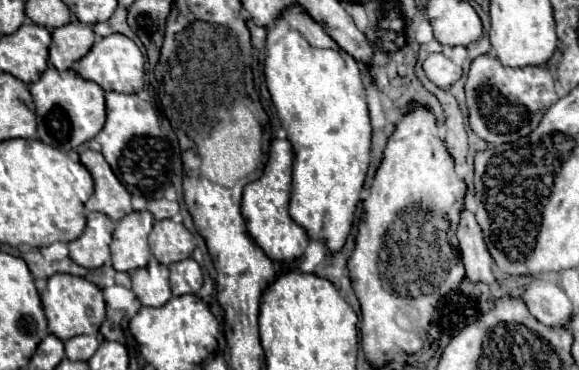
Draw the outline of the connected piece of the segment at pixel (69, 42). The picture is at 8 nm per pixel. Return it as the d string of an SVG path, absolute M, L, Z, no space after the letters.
M72 21L64 27L52 31L52 45L50 45L50 65L58 71L70 69L78 59L82 59L94 45L94 31L90 25Z

